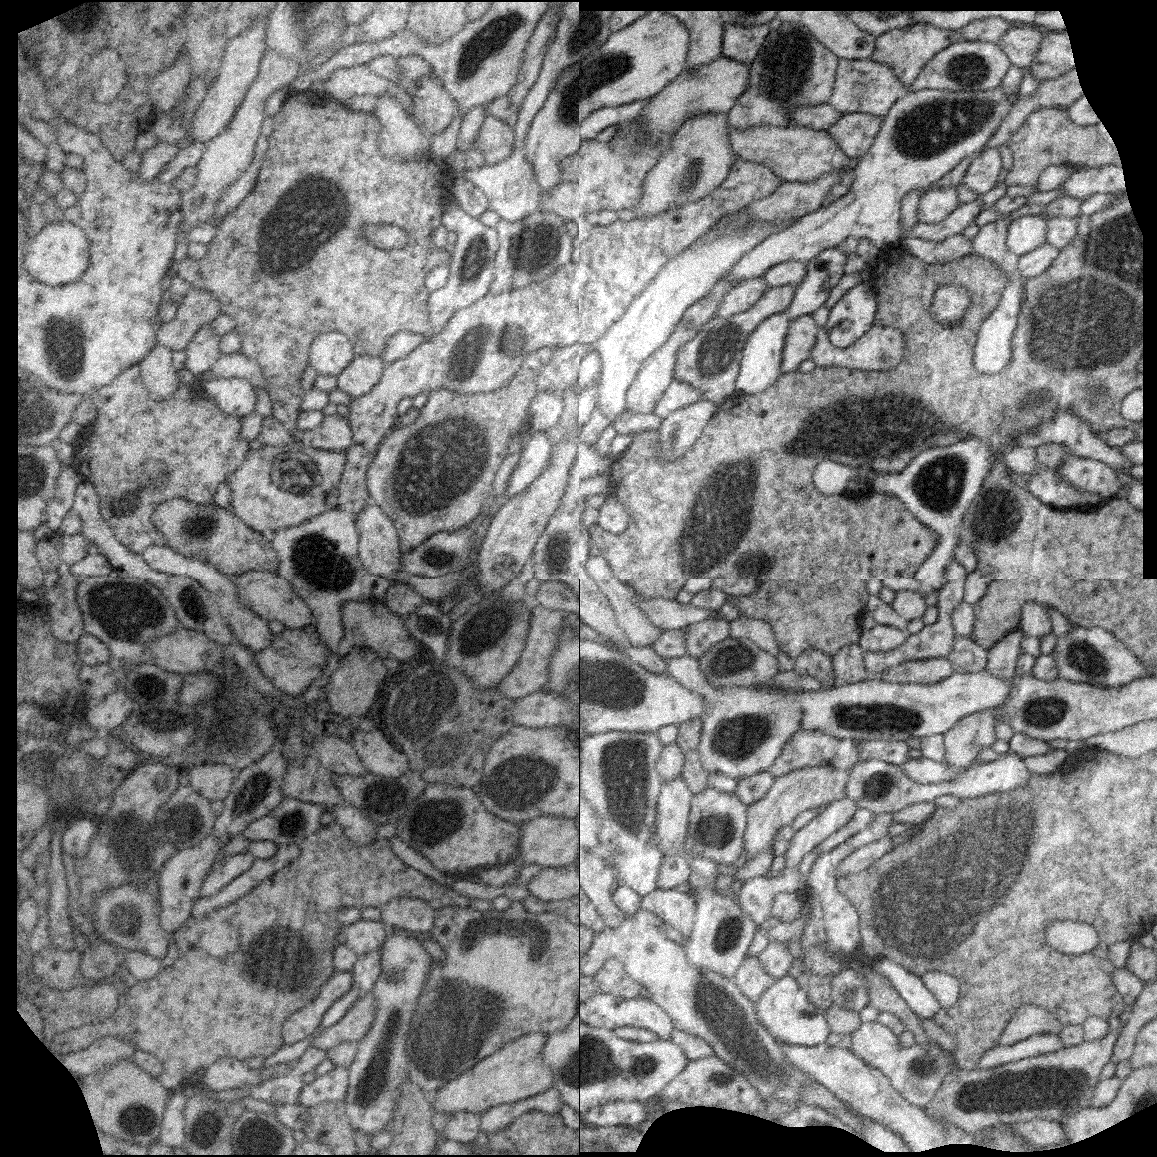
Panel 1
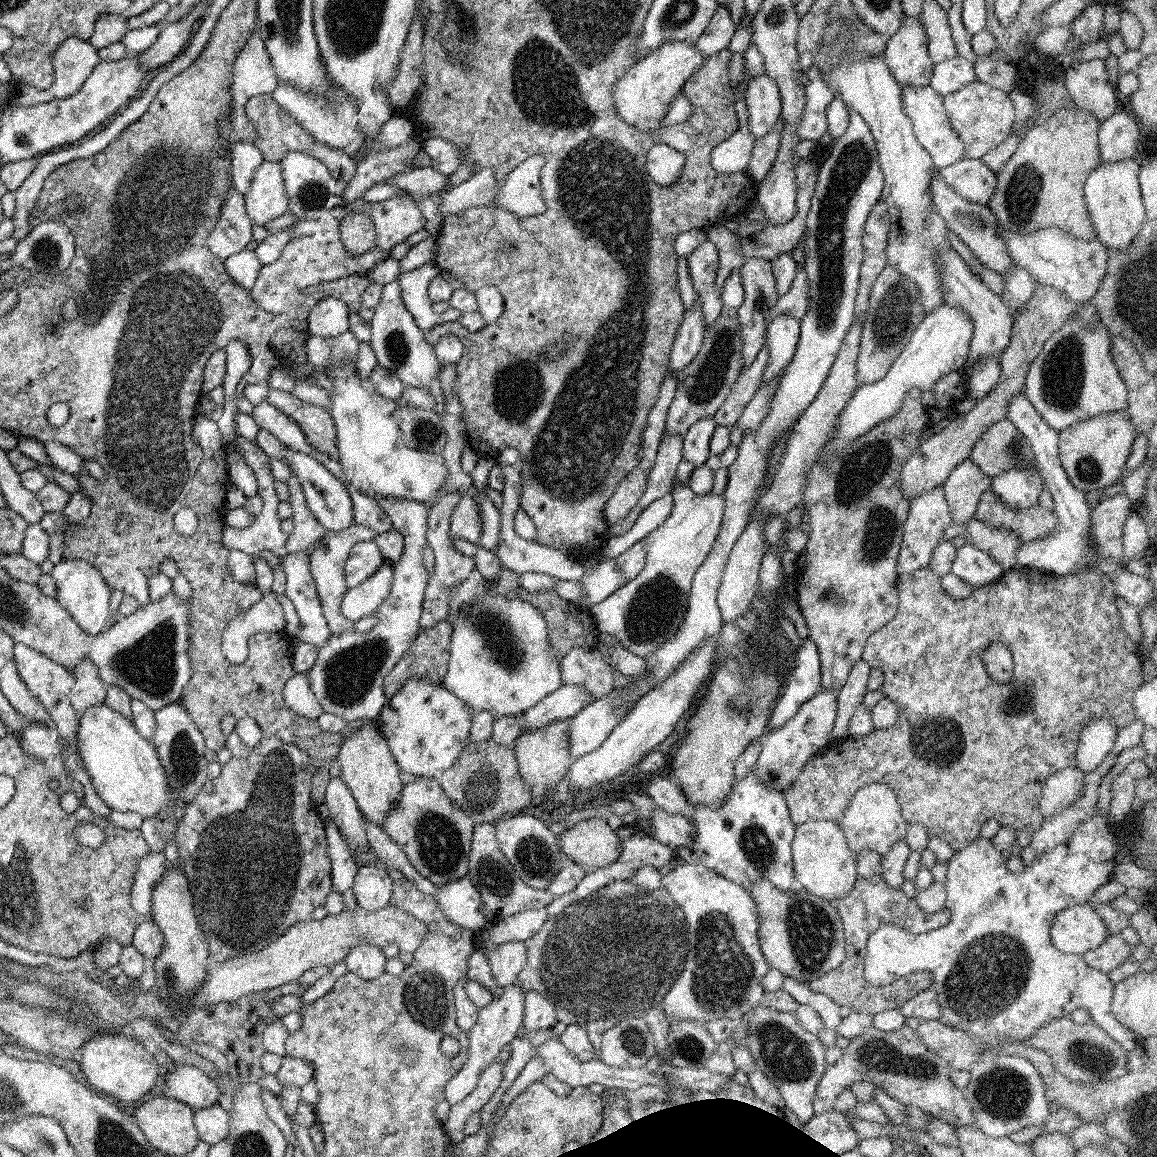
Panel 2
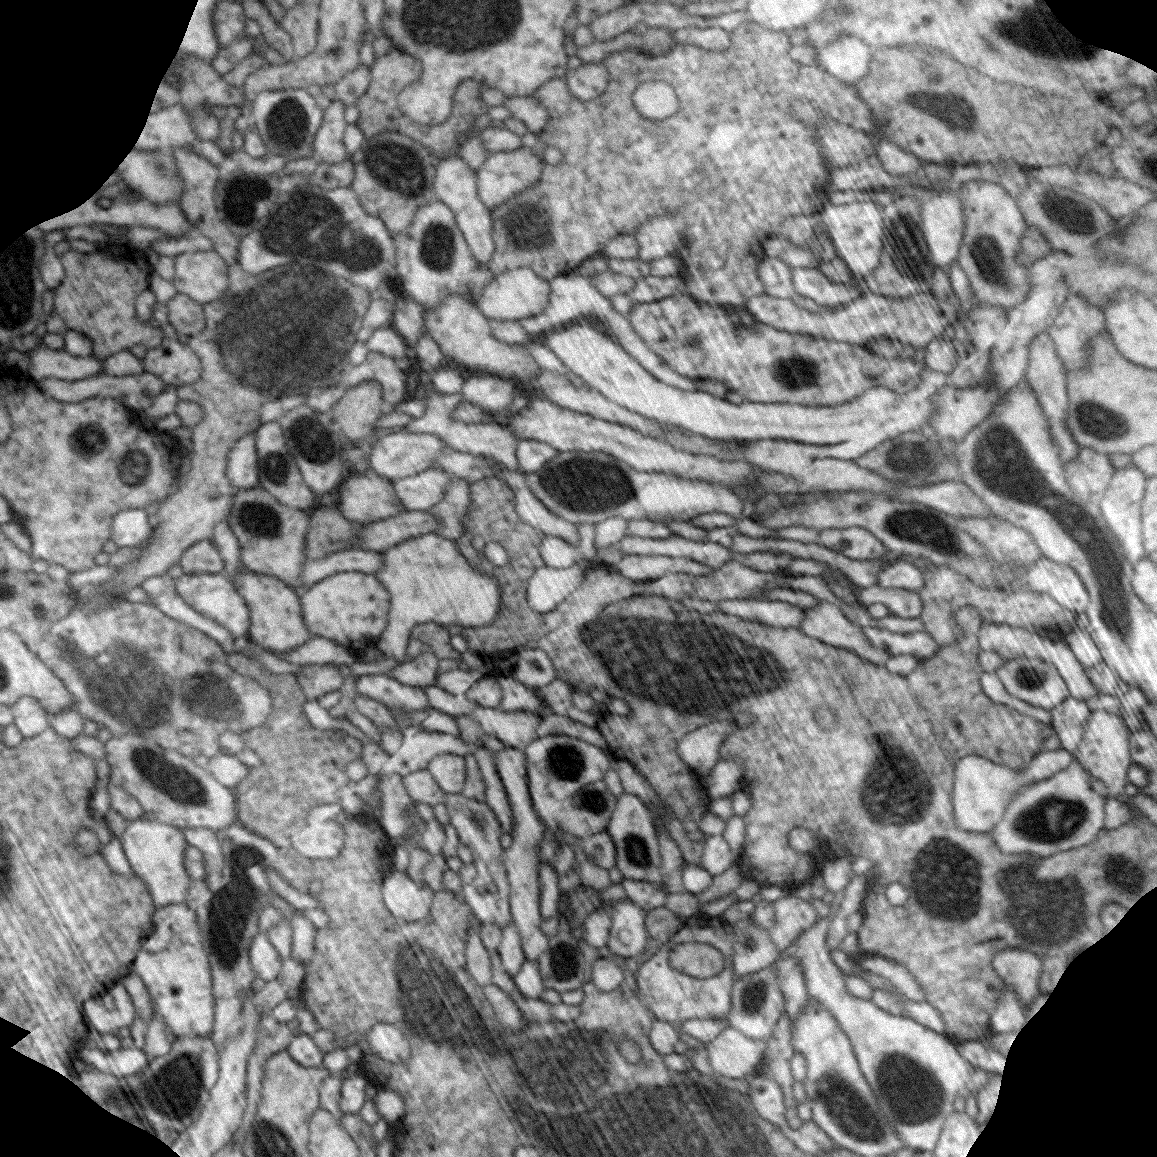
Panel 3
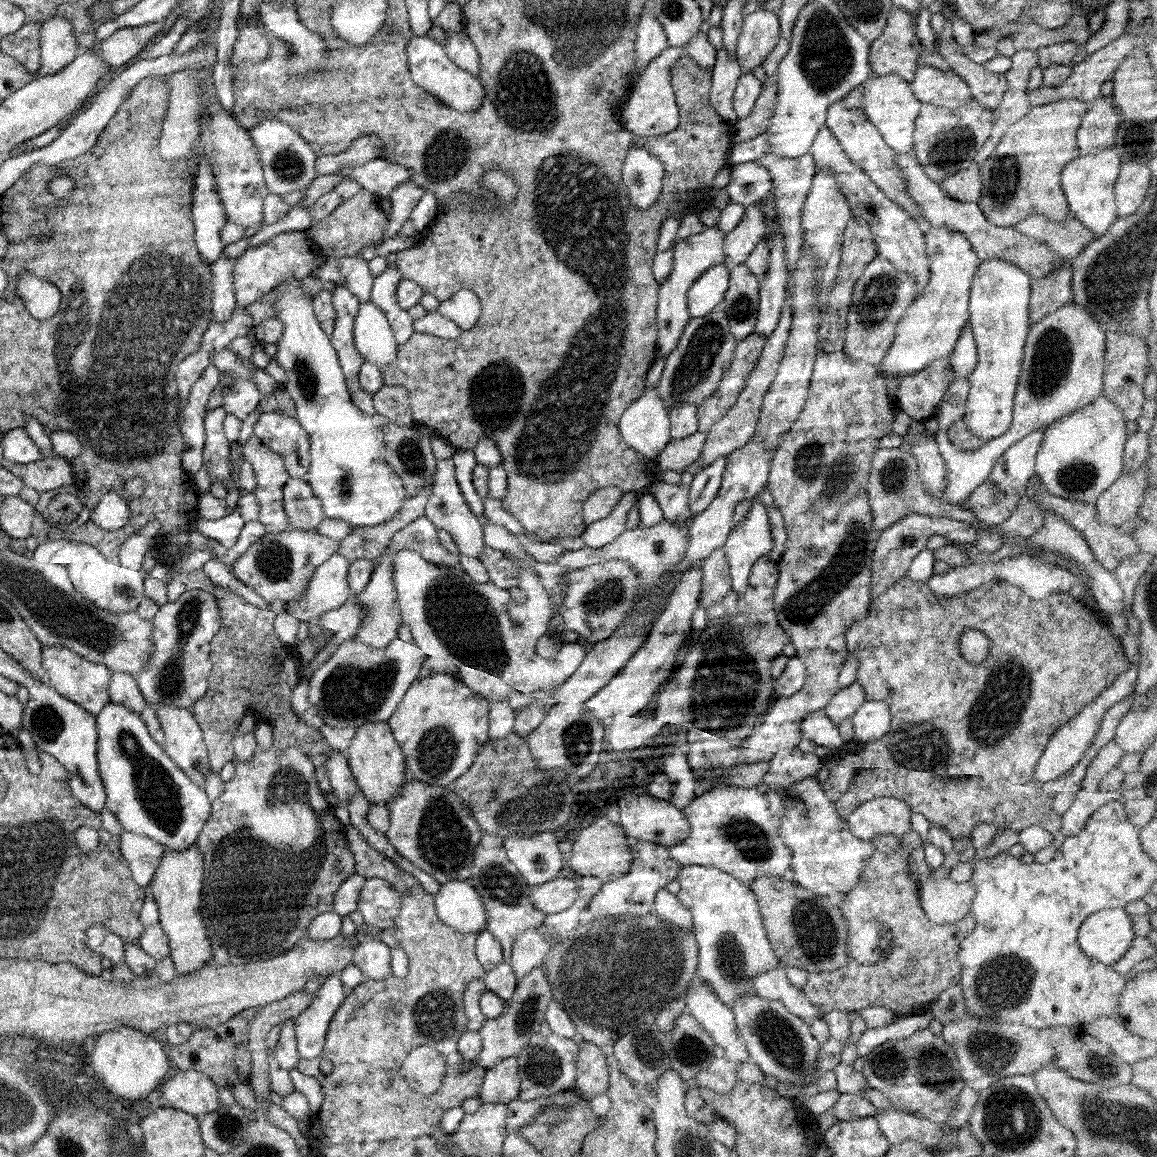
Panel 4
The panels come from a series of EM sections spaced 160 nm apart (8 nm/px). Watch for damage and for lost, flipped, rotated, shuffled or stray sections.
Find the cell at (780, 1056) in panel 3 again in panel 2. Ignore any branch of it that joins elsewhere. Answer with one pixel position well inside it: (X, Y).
(278, 134)

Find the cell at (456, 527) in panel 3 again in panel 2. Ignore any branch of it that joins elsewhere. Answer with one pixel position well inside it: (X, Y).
(587, 669)

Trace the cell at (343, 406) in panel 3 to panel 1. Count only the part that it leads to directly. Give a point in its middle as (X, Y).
(350, 691)

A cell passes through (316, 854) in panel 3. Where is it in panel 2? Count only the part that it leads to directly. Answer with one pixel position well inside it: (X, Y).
(267, 617)

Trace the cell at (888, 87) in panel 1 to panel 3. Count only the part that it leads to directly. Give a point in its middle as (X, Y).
(1120, 504)

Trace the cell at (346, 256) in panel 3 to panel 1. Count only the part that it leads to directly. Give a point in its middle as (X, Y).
(269, 596)

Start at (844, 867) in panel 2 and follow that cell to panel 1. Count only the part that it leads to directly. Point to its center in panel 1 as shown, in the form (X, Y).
(255, 500)

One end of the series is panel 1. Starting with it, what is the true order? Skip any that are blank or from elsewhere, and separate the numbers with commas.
1, 4, 2, 3

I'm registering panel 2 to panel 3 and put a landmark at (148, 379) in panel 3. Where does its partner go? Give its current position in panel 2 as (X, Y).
(502, 1038)

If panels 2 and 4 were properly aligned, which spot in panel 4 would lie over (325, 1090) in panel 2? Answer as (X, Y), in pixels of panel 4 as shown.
(336, 1107)

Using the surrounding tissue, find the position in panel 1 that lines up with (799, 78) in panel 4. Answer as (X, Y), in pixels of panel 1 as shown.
(914, 165)

